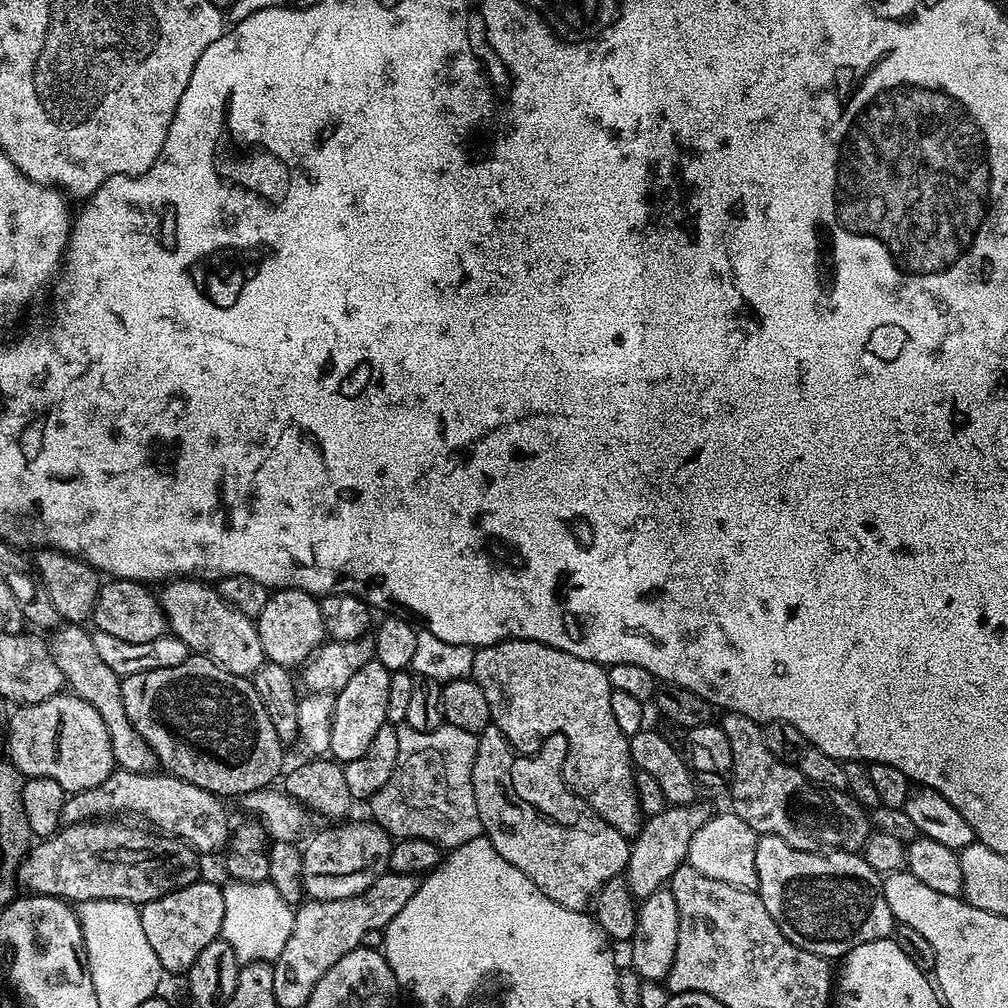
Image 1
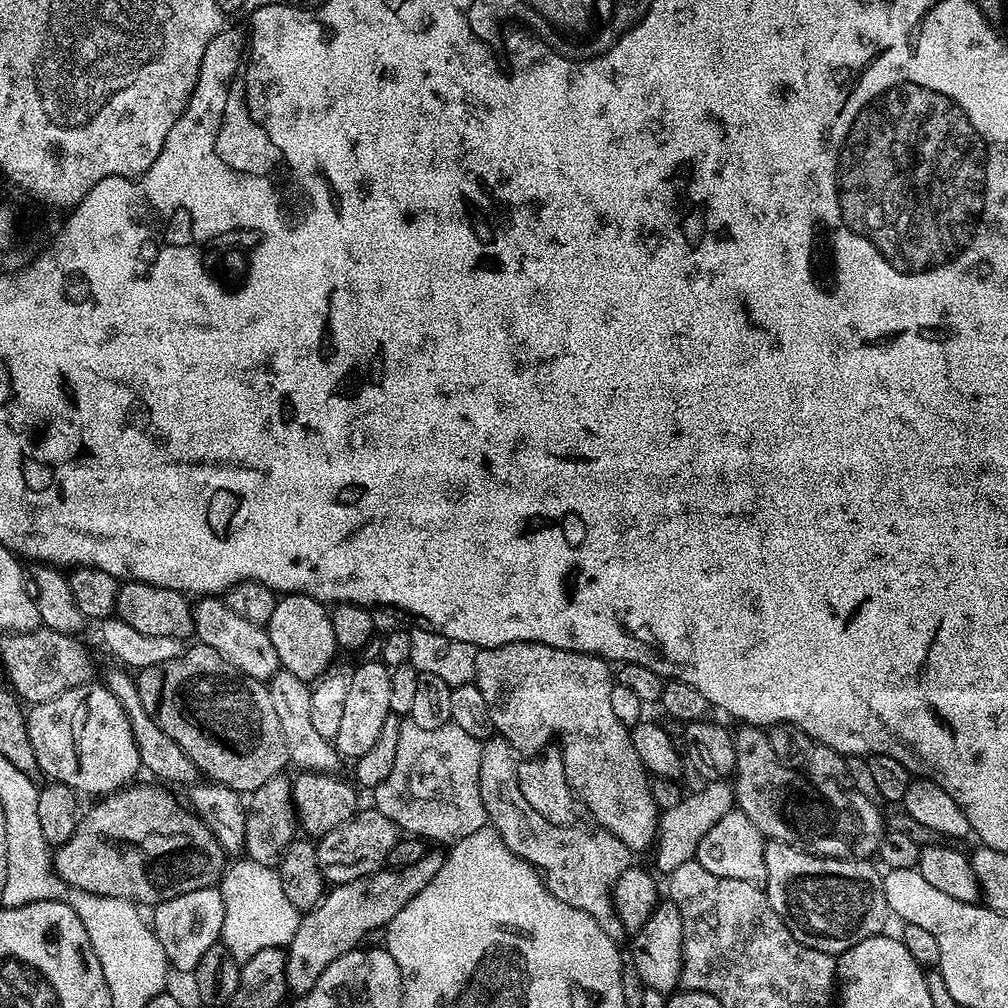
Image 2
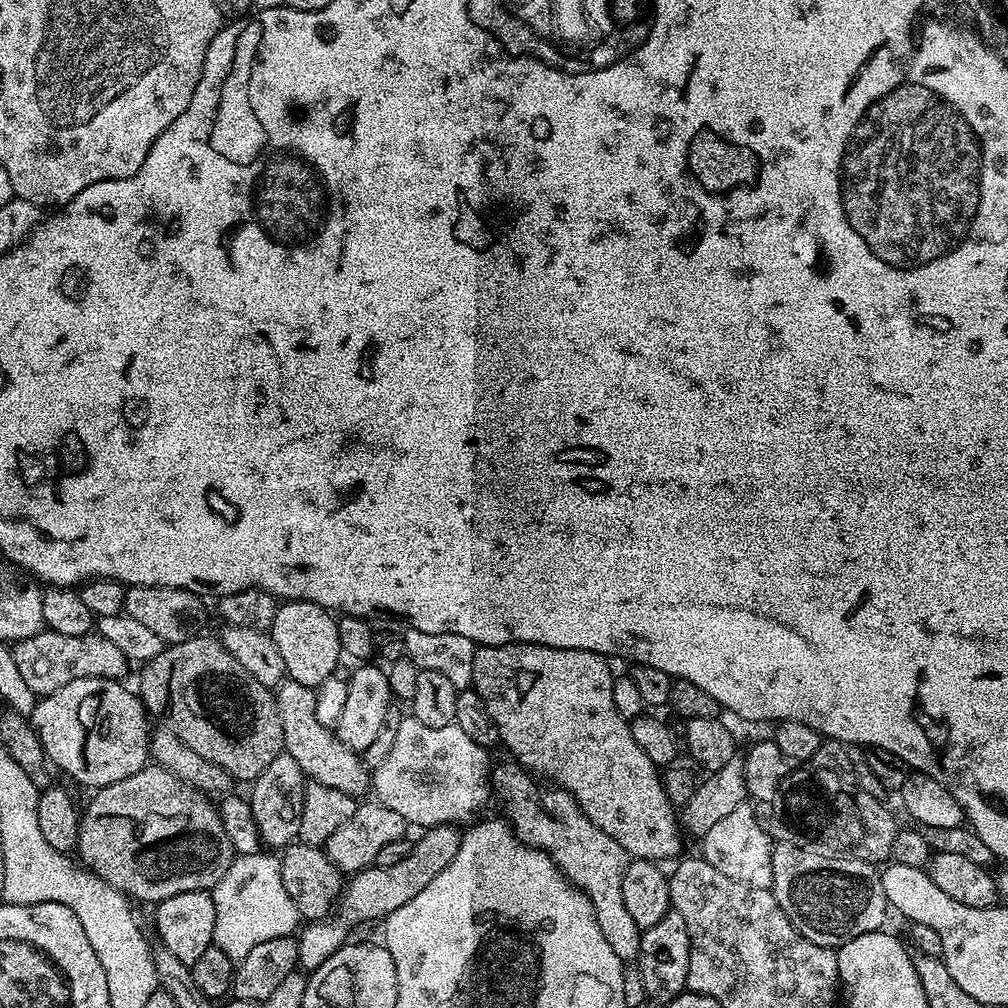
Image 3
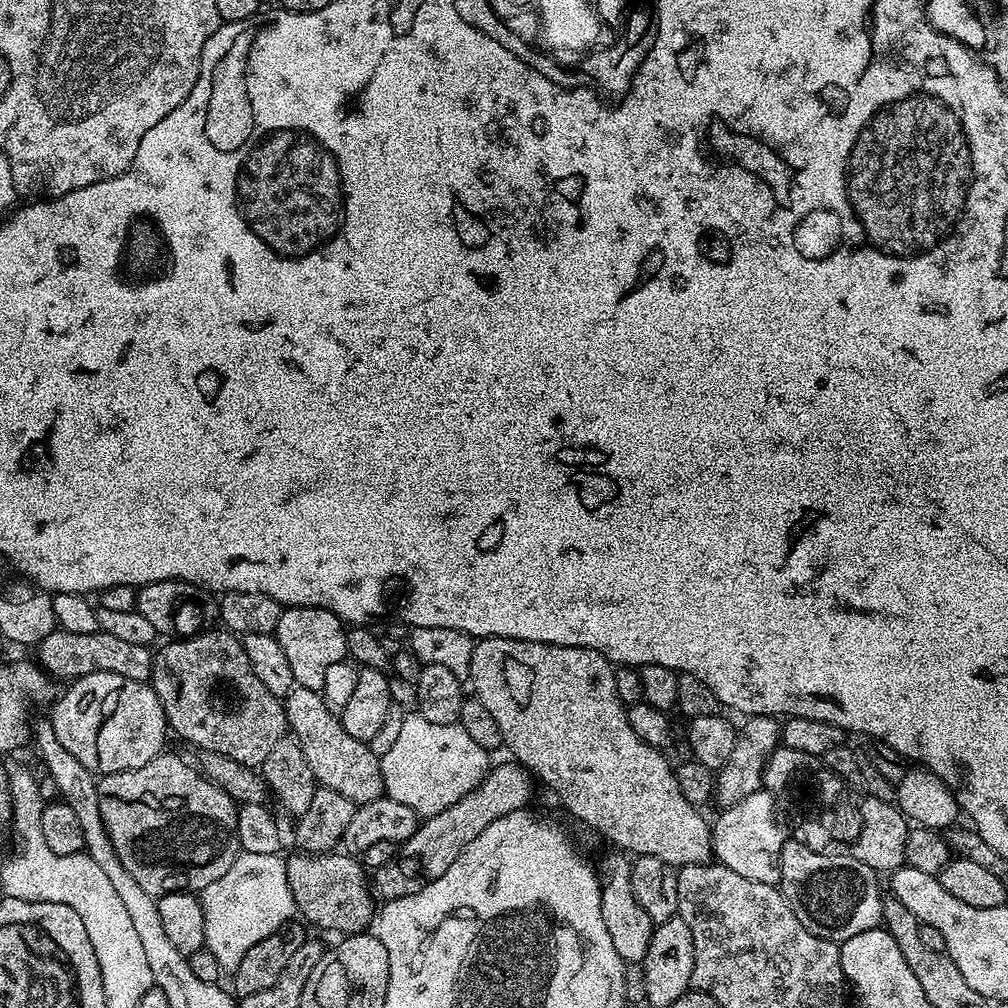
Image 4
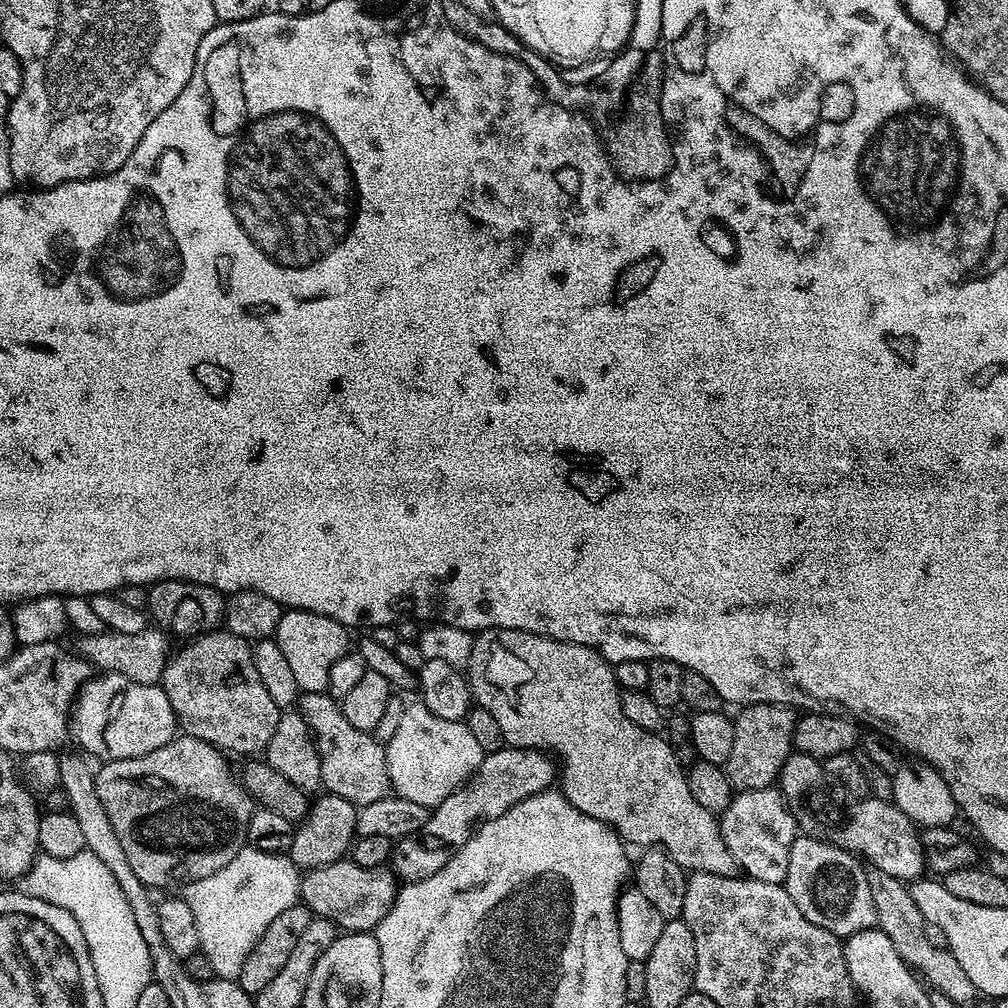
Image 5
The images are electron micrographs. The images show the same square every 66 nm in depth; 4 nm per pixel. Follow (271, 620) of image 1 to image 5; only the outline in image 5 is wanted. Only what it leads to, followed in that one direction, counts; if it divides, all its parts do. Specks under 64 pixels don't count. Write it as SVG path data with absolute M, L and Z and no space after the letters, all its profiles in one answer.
M301 608L285 611L276 627L275 642L282 650L290 671L294 674L294 682L298 682L301 693L325 691L330 682L330 666L338 662L349 651L348 636L343 624L334 618L304 612Z

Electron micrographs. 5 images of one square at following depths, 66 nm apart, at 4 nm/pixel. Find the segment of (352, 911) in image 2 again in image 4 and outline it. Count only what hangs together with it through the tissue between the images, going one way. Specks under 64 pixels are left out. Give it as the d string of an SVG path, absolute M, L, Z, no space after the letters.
M509 762L491 769L477 788L470 790L466 798L462 798L454 806L448 806L438 814L427 817L419 825L410 839L399 845L396 859L386 862L386 866L375 869L374 892L381 901L387 902L406 898L410 894L418 894L422 886L434 882L434 878L442 878L450 866L498 818L506 818L506 814L514 814L529 807L532 800L532 784L534 777L522 764Z

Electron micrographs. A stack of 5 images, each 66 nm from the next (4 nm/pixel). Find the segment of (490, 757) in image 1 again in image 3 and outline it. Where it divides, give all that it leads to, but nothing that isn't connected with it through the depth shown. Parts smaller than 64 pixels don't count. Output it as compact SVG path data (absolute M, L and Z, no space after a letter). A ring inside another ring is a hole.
M500 764L491 769L490 788L493 793L500 795L504 803L503 815L507 823L514 829L516 837L531 848L540 848L552 857L560 873L570 883L575 884L580 891L585 892L589 902L594 906L594 914L598 926L602 930L602 938L606 938L610 950L618 954L625 962L632 962L640 955L640 929L630 918L630 910L626 910L626 902L622 902L622 874L630 859L626 850L606 834L606 830L598 830L586 814L578 814L579 808L574 808L566 792L554 798L550 814L544 816L534 798L526 798L528 784L526 777L529 773L523 767L512 764ZM513 764L513 765L512 765ZM516 767L516 768L515 768ZM508 815L508 816L507 816Z

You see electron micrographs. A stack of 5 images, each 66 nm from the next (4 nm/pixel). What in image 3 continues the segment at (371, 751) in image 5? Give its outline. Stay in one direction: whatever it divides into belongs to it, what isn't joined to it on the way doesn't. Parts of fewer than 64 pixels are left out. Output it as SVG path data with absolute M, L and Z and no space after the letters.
M285 679L284 683L275 689L274 695L278 718L282 722L284 751L290 754L290 758L294 758L294 762L298 762L305 777L322 786L330 786L330 790L342 790L342 794L347 796L363 797L363 792L367 793L370 788L370 769L354 750L350 750L336 737L333 729L318 722L315 691Z

